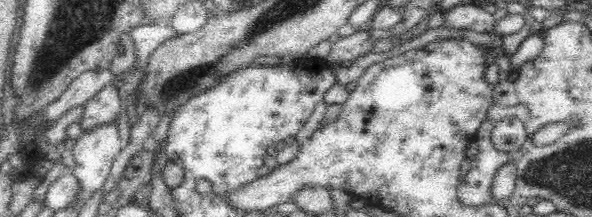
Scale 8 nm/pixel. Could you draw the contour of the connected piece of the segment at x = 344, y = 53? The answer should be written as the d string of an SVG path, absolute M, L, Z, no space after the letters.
M367 26L359 28L350 36L340 37L335 43L332 43L332 49L324 63L331 66L334 62L354 61L360 56L370 53L376 41L374 37L370 36Z

